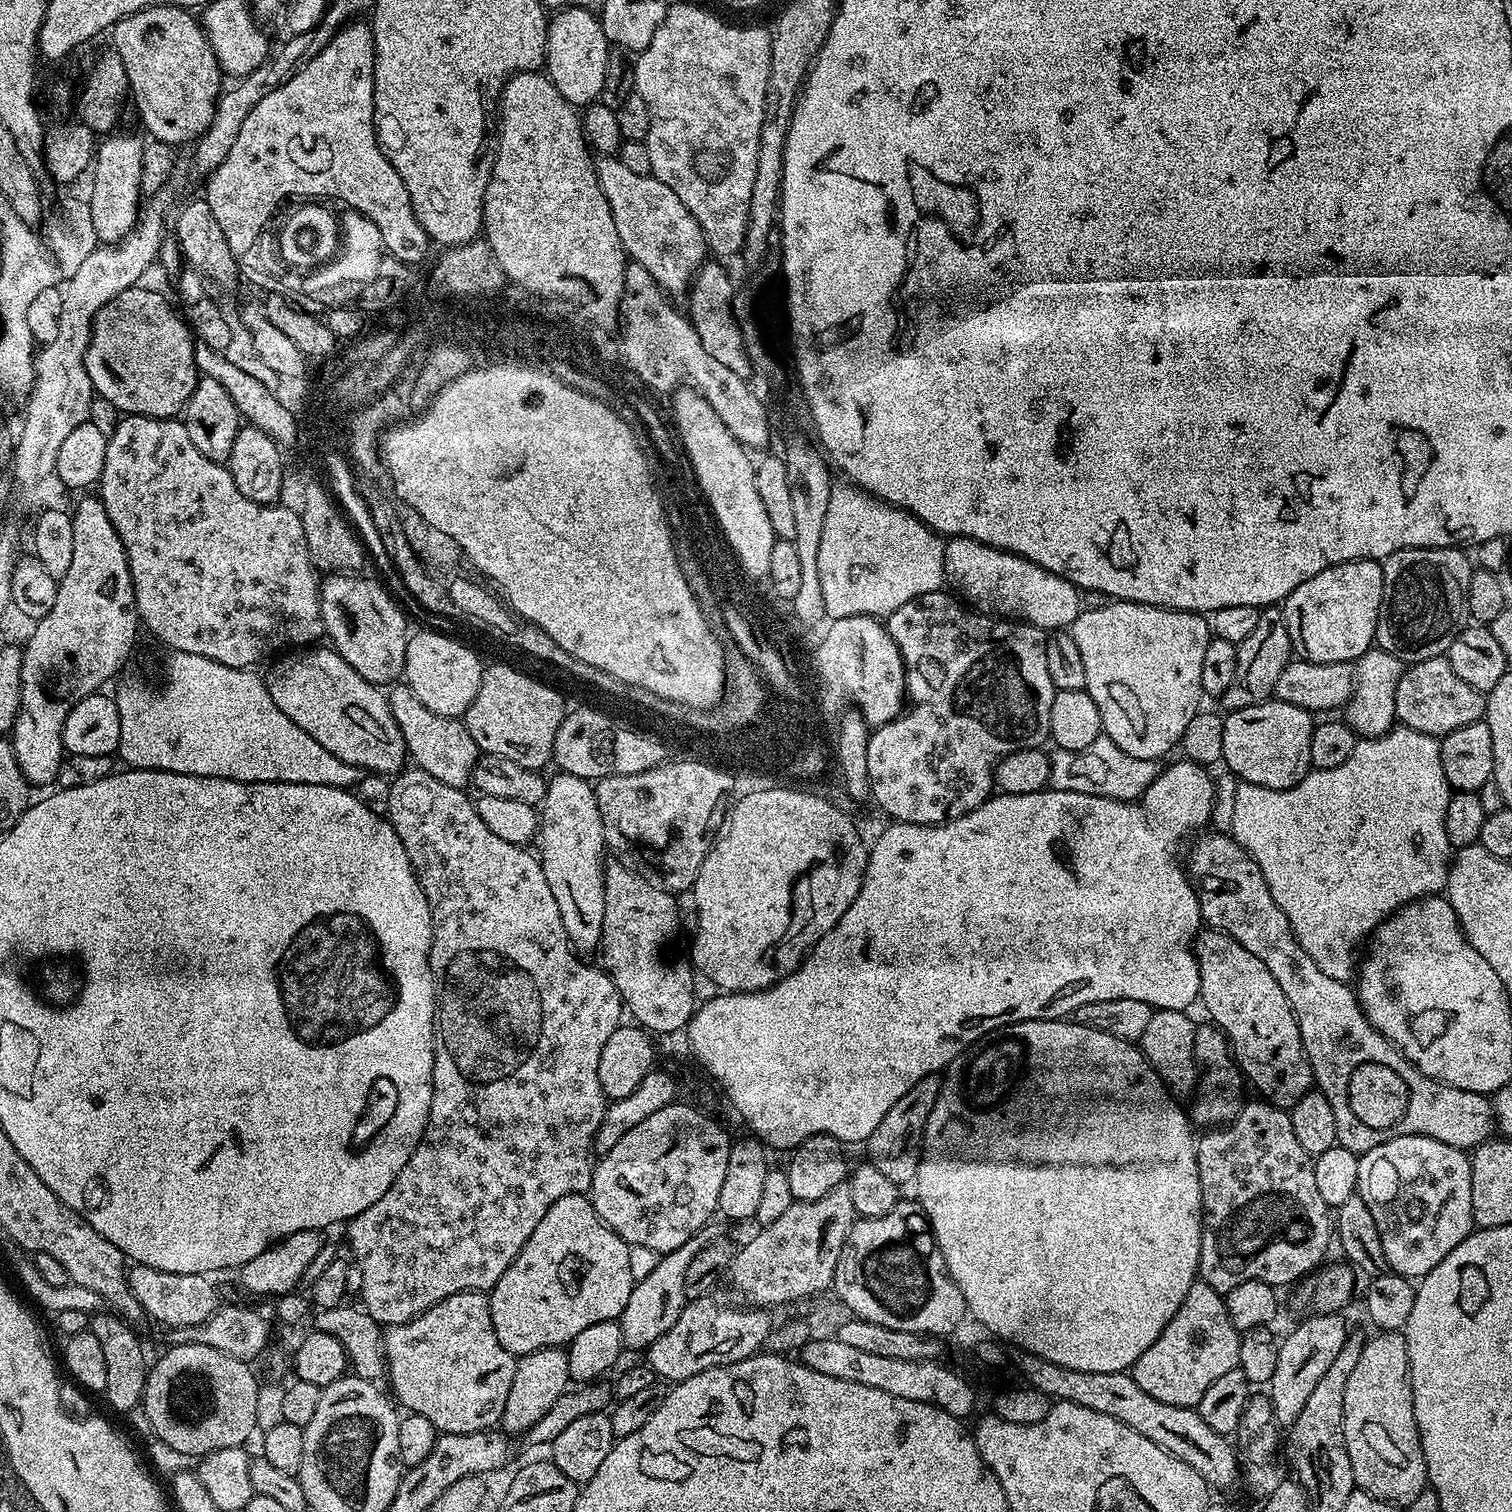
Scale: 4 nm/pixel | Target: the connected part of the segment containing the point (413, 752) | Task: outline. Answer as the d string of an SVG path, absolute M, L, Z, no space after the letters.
M406 682L393 683L386 695L394 722L398 722L398 730L402 730L411 763L426 774L438 778L438 782L446 782L446 786L467 789L474 766L482 753L474 738L470 738L470 730L466 730L463 719L439 716L426 710Z

